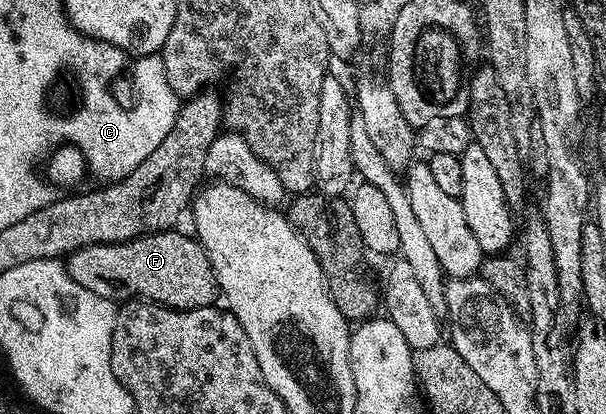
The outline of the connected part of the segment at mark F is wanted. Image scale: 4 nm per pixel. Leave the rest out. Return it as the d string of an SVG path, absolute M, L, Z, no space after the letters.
M180 230L153 232L139 236L137 240L127 240L121 244L91 244L82 250L72 252L66 258L70 278L86 290L113 302L144 301L162 304L166 308L206 308L217 303L218 289L216 275L210 266L210 258L200 241L191 235L183 236Z

